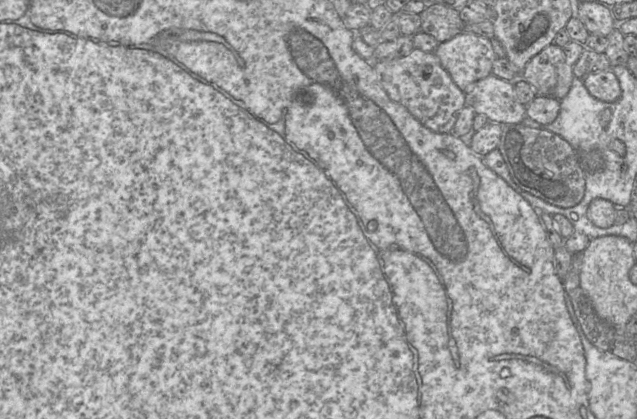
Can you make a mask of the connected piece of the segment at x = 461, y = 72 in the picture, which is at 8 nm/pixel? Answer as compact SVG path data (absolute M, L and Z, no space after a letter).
M465 31L439 43L434 53L462 91L492 74L497 58L491 40Z

